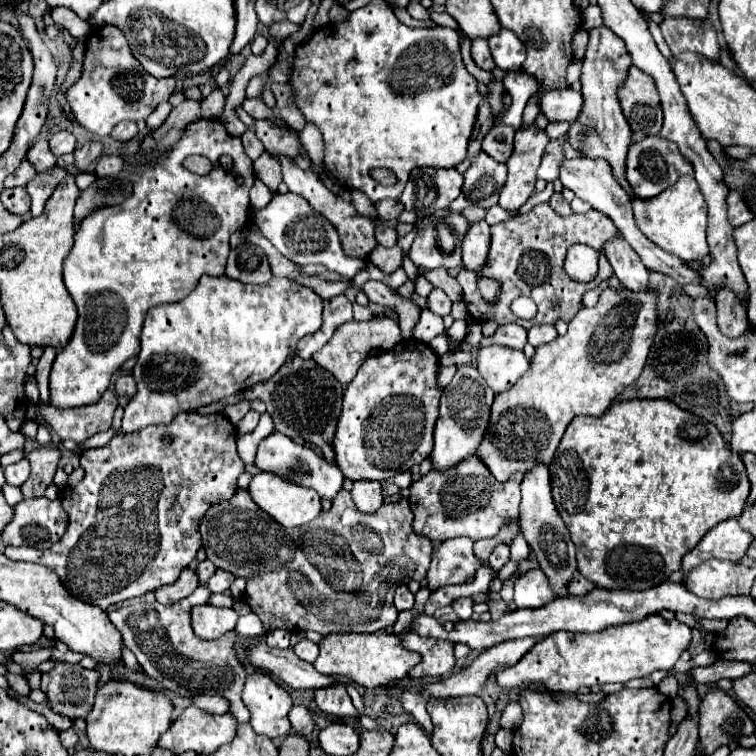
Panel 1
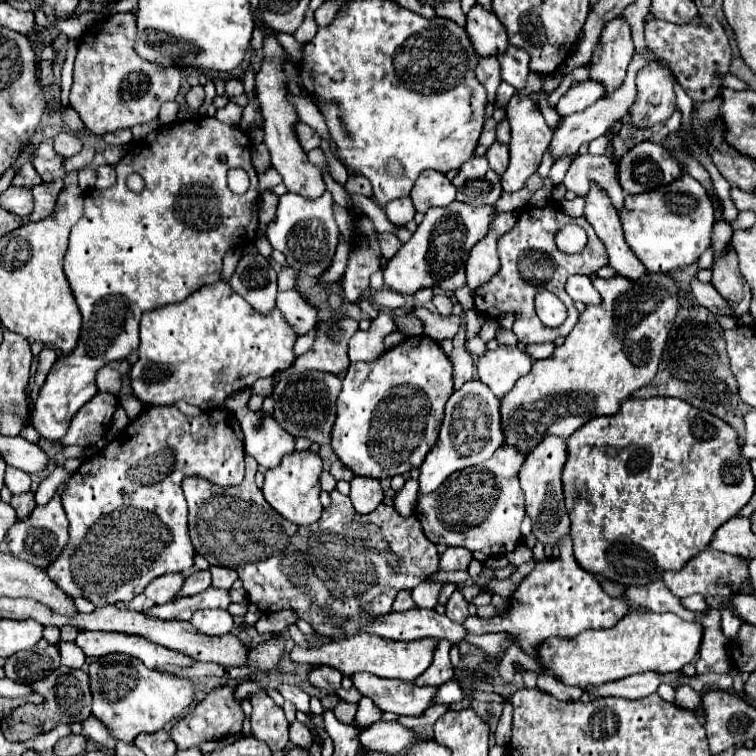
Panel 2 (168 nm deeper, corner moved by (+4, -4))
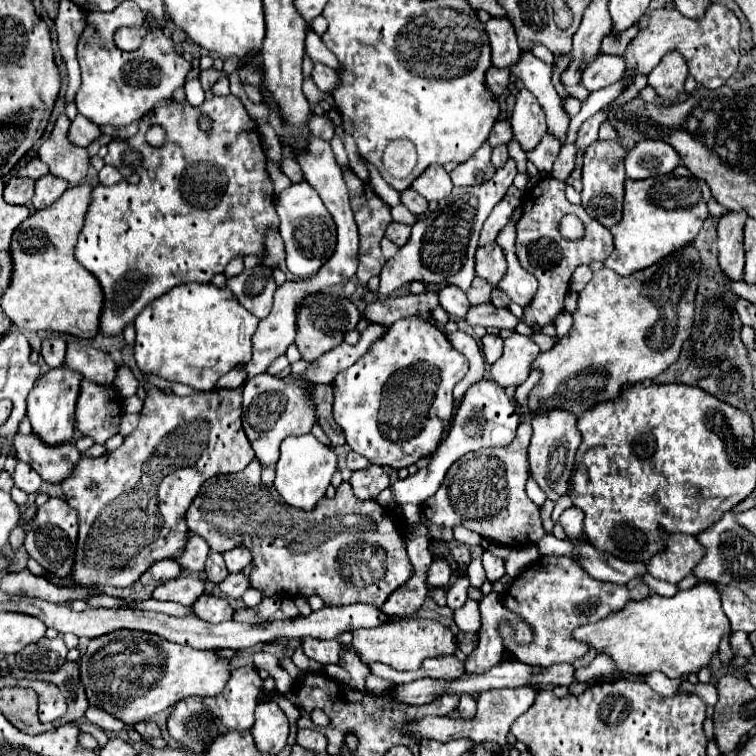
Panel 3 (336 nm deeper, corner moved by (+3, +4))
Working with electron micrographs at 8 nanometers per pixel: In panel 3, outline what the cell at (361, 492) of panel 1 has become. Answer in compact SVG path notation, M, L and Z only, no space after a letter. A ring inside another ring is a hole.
M370 465L366 469L352 471L350 483L352 483L354 495L364 501L364 499L376 499L378 493L390 485L390 479L380 465Z

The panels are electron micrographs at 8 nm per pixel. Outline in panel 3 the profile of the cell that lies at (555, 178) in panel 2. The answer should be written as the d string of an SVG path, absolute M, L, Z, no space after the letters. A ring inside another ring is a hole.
M624 81L612 83L612 85L608 85L608 87L600 89L600 91L590 93L590 97L582 103L582 111L572 117L570 131L568 131L568 143L574 143L578 127L580 127L588 117L592 117L594 113L598 113L602 107L606 107L608 103L612 103L612 101L614 101L616 97L620 97L622 93L624 93Z

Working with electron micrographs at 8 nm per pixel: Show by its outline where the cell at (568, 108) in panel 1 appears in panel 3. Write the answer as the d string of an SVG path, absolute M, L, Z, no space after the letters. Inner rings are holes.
M598 55L594 63L590 63L582 73L582 85L590 91L598 91L622 79L626 69L626 61L618 55Z

